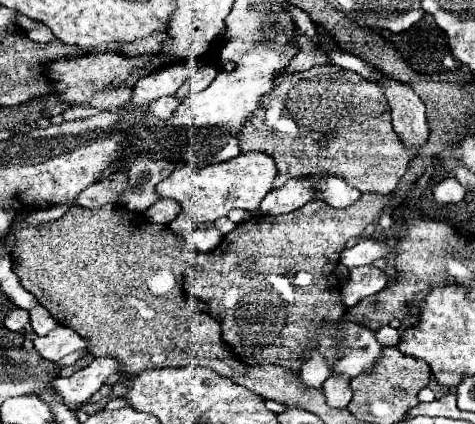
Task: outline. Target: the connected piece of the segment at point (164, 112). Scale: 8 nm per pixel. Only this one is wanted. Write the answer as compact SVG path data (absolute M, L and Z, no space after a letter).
M170 95L170 97L162 97L162 99L158 99L158 101L154 101L150 107L148 107L148 111L152 113L152 115L156 115L156 117L160 117L160 119L168 119L172 113L174 113L174 109L178 107L178 97L176 95Z

